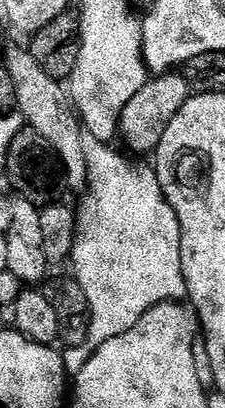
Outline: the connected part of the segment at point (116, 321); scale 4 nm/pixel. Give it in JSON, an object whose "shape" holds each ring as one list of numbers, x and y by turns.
{"shape":[[85,133,84,136,84,155,86,156,86,168,88,169,88,185,86,187,86,194,90,197,85,200,84,207,79,207,78,210,78,225,76,227,76,243,72,249,72,256,70,259,70,267,74,273,74,280,82,288,82,292,86,292,86,300,88,301,88,339,85,340,81,346,74,346,63,351,64,368,69,375,74,376,86,364,86,360,95,350,102,344,106,344,106,340,114,340,118,336,122,336,122,332,130,332,130,328,134,328,134,324,138,324,138,320,142,320,142,316,146,316,146,312,150,312,150,308,154,308,163,302,180,302,188,298,188,285,184,279,184,272,182,270,182,236,180,235,180,225,178,224,178,216,174,212,174,208,168,199,164,197,162,188,158,184,158,176,155,169,144,166,135,166,128,158,123,158,122,155,116,151,115,145,100,142,94,136]]}

